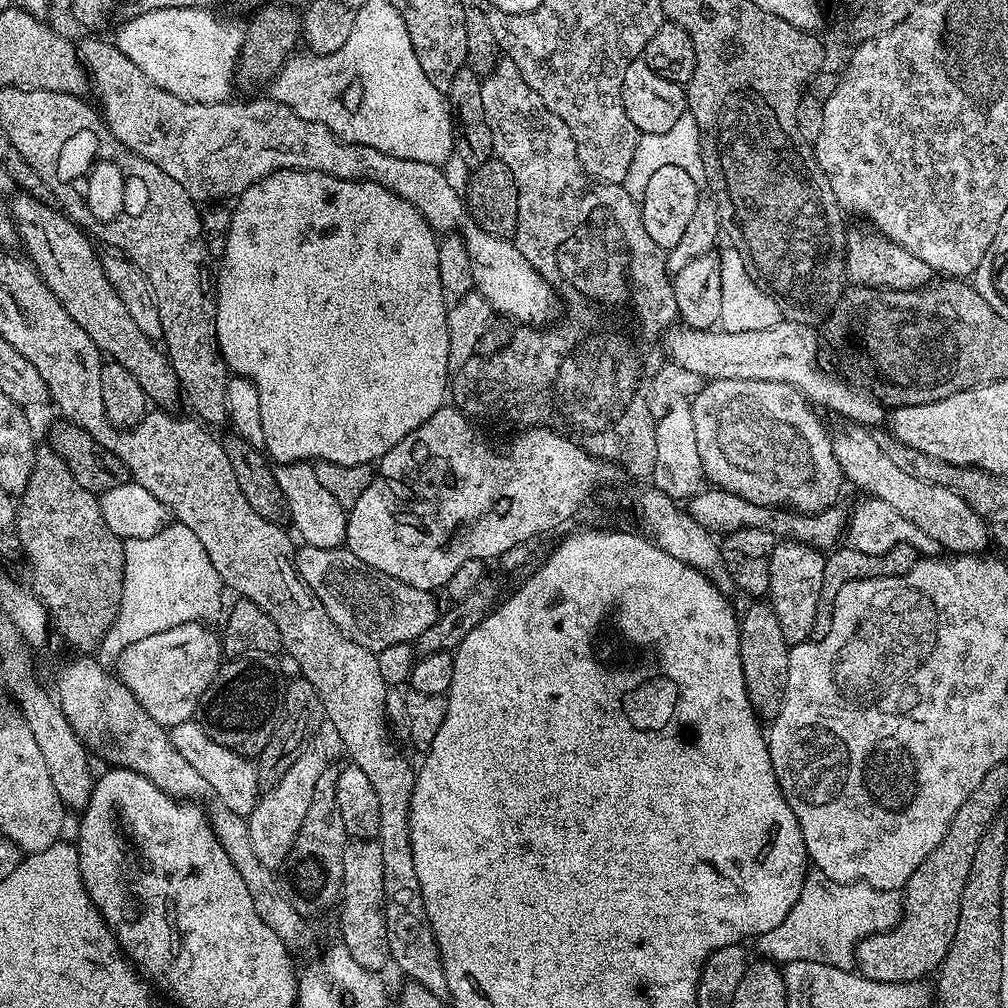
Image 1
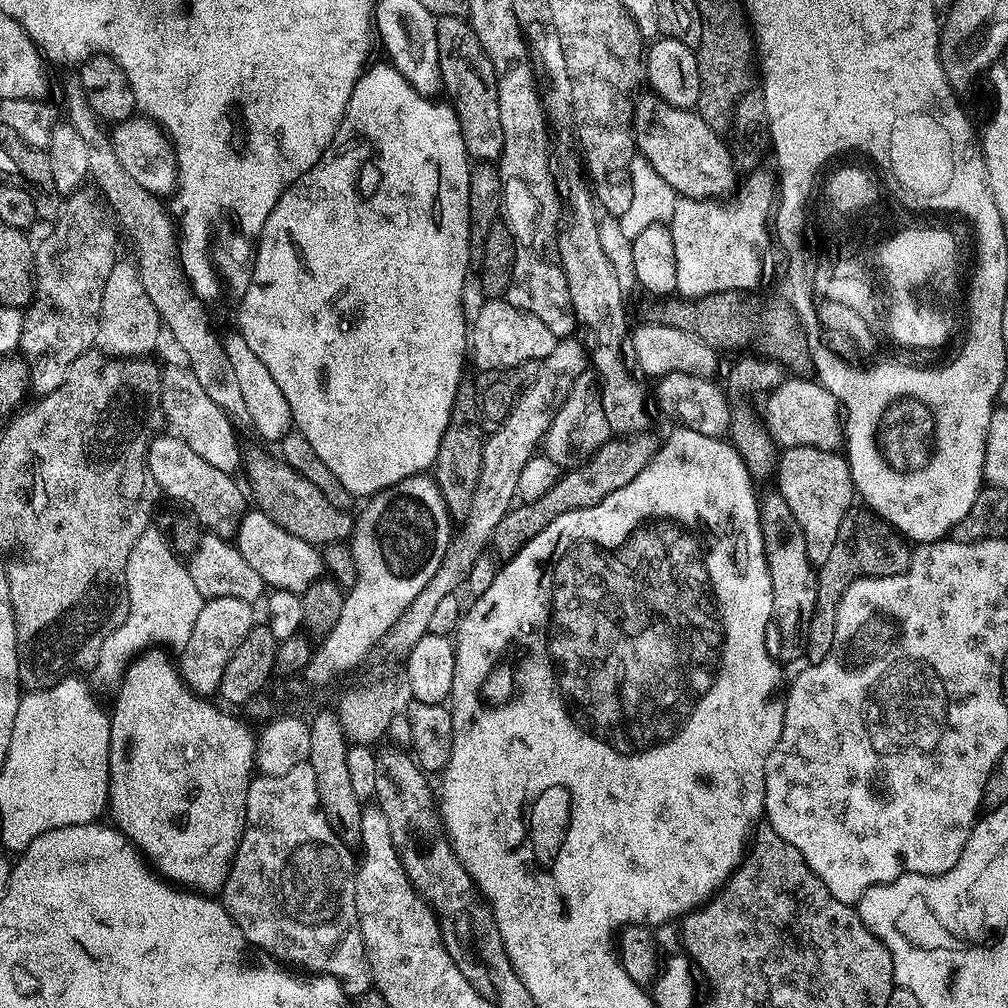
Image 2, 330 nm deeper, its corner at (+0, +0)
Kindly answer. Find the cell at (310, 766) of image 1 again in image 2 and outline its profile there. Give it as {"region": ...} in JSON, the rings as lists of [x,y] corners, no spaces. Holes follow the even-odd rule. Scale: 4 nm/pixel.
{"region":[[[307,760],[298,762],[298,766],[293,766],[287,774],[278,774],[277,776],[257,775],[250,782],[248,793],[246,794],[244,833],[240,839],[234,862],[230,866],[230,874],[226,878],[222,889],[222,903],[224,909],[230,914],[232,921],[238,926],[238,930],[242,930],[242,934],[247,938],[251,947],[261,948],[268,955],[276,957],[277,960],[285,965],[295,966],[305,973],[332,976],[342,986],[344,993],[350,998],[355,998],[361,996],[363,992],[369,991],[373,987],[373,982],[368,958],[364,954],[364,939],[362,938],[358,906],[356,905],[356,869],[358,860],[354,852],[352,857],[352,852],[353,849],[349,845],[342,843],[338,838],[338,834],[334,834],[330,822],[326,822],[324,812],[320,809],[318,782],[314,782],[314,766],[310,766]]]}

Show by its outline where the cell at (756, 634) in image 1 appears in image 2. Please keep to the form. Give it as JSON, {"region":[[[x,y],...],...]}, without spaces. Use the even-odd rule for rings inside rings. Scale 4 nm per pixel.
{"region":[[[772,494],[759,501],[760,529],[764,543],[766,566],[770,570],[770,586],[774,594],[772,618],[774,632],[780,635],[781,661],[796,660],[808,651],[808,635],[810,622],[814,618],[816,605],[816,573],[817,569],[806,554],[806,538],[802,538],[802,526],[798,526],[798,518],[794,518],[790,506],[786,506],[786,498]]]}

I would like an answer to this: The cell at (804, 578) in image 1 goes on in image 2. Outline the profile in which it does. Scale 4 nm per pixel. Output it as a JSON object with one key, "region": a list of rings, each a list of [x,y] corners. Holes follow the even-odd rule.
{"region":[[[794,446],[783,449],[779,453],[779,464],[774,475],[778,494],[786,498],[786,506],[798,518],[798,526],[802,526],[802,538],[806,538],[806,554],[810,556],[813,566],[819,566],[826,562],[826,557],[834,547],[834,541],[838,539],[838,526],[842,526],[842,518],[852,511],[854,507],[854,489],[852,487],[852,475],[848,469],[847,459],[839,451],[827,452],[814,446]]]}

